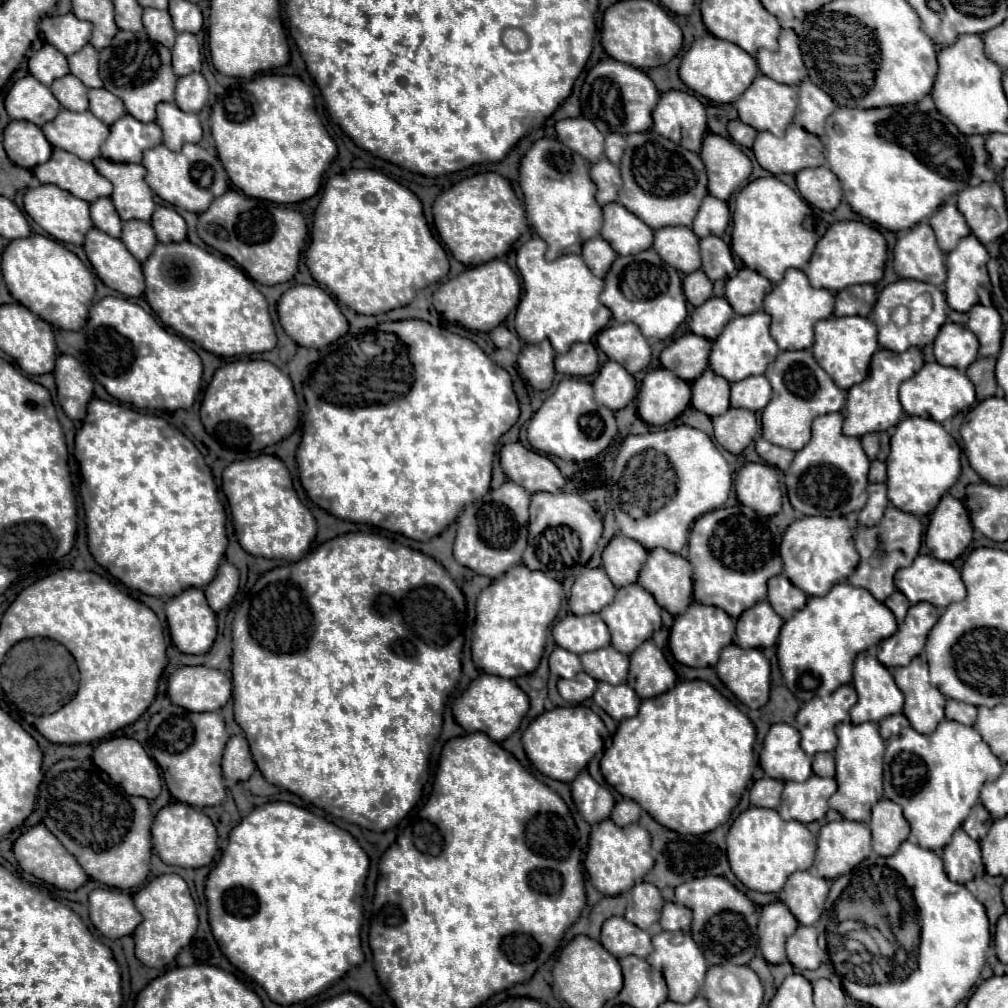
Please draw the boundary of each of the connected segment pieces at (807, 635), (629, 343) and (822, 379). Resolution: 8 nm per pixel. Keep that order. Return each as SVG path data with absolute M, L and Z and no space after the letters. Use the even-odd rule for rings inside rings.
M841 582L825 596L811 596L805 608L781 626L777 658L787 688L801 702L815 696L829 696L839 686L851 682L855 656L877 646L883 638L893 636L895 630L897 622L893 612L865 588Z
M633 322L611 324L597 334L597 346L607 354L609 360L619 362L635 374L651 362L651 348L639 326Z
M811 350L781 352L775 362L767 366L765 376L773 386L773 398L763 410L761 434L765 440L781 448L793 452L801 450L811 438L811 422L817 416L839 412L845 406L845 392L835 386L835 382L829 378L829 374L825 374L825 370L821 370Z

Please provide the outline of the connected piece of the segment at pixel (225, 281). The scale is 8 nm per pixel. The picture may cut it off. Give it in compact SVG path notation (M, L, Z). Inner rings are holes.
M189 240L181 243L158 243L151 256L147 258L147 262L143 264L143 274L145 274L145 284L147 284L145 300L149 302L151 310L161 318L165 326L173 328L177 334L199 344L207 352L221 356L221 358L231 358L239 354L259 354L259 352L267 352L275 348L277 336L275 336L273 322L267 312L265 296L255 288L251 278L241 268L229 264L227 260L217 258L211 252L197 248L197 245ZM190 275L192 275L193 285L179 287L183 278L188 278Z

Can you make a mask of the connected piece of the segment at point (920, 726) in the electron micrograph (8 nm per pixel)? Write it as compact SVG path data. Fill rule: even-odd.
M913 658L909 666L895 668L893 678L905 694L903 714L911 726L921 734L931 734L941 720L945 720L945 696L929 682L927 660Z

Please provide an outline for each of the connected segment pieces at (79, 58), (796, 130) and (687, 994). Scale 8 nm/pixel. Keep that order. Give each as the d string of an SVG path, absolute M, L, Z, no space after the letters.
M91 44L83 46L79 52L75 52L67 58L71 74L77 76L87 88L101 88L97 58L99 58L99 52Z
M791 124L783 138L759 132L753 142L753 154L759 166L773 176L795 174L797 170L825 164L821 140L797 124Z
M659 932L659 934L653 936L653 948L655 950L647 956L647 962L649 964L655 962L661 968L663 978L665 978L667 988L669 988L669 1000L679 1002L679 1004L691 1002L697 996L699 986L703 984L703 978L705 978L705 972L707 972L705 956L701 954L697 944L693 942L691 934L687 934L687 932L677 932L677 934Z

